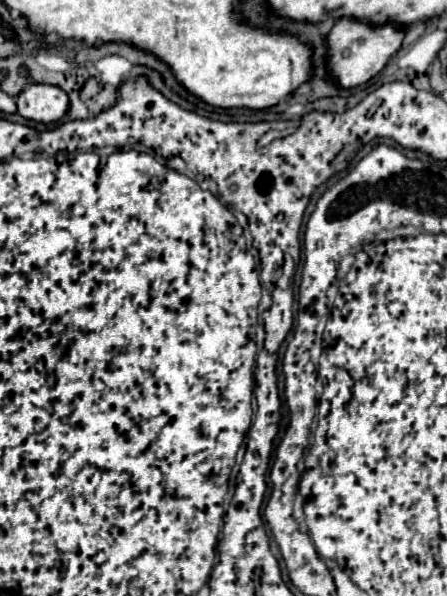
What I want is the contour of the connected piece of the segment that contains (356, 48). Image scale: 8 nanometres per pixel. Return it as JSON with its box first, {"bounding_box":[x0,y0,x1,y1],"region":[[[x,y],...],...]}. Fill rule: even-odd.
{"bounding_box":[327,17,407,89],"region":[[[341,17],[327,35],[329,57],[331,57],[329,73],[337,77],[337,83],[345,89],[367,83],[373,75],[377,75],[387,65],[389,57],[401,49],[405,33],[407,33],[405,27],[391,21],[381,25],[371,25],[351,17]]]}

